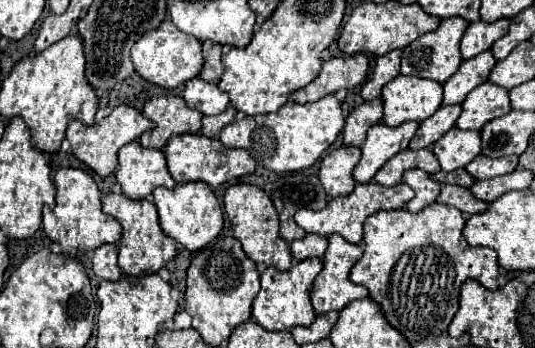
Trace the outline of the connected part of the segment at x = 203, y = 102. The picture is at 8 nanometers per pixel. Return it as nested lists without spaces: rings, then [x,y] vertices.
[[[200,76],[186,82],[184,98],[190,108],[198,108],[204,114],[220,114],[226,106],[230,106],[230,96],[220,90],[218,84],[206,82]]]

